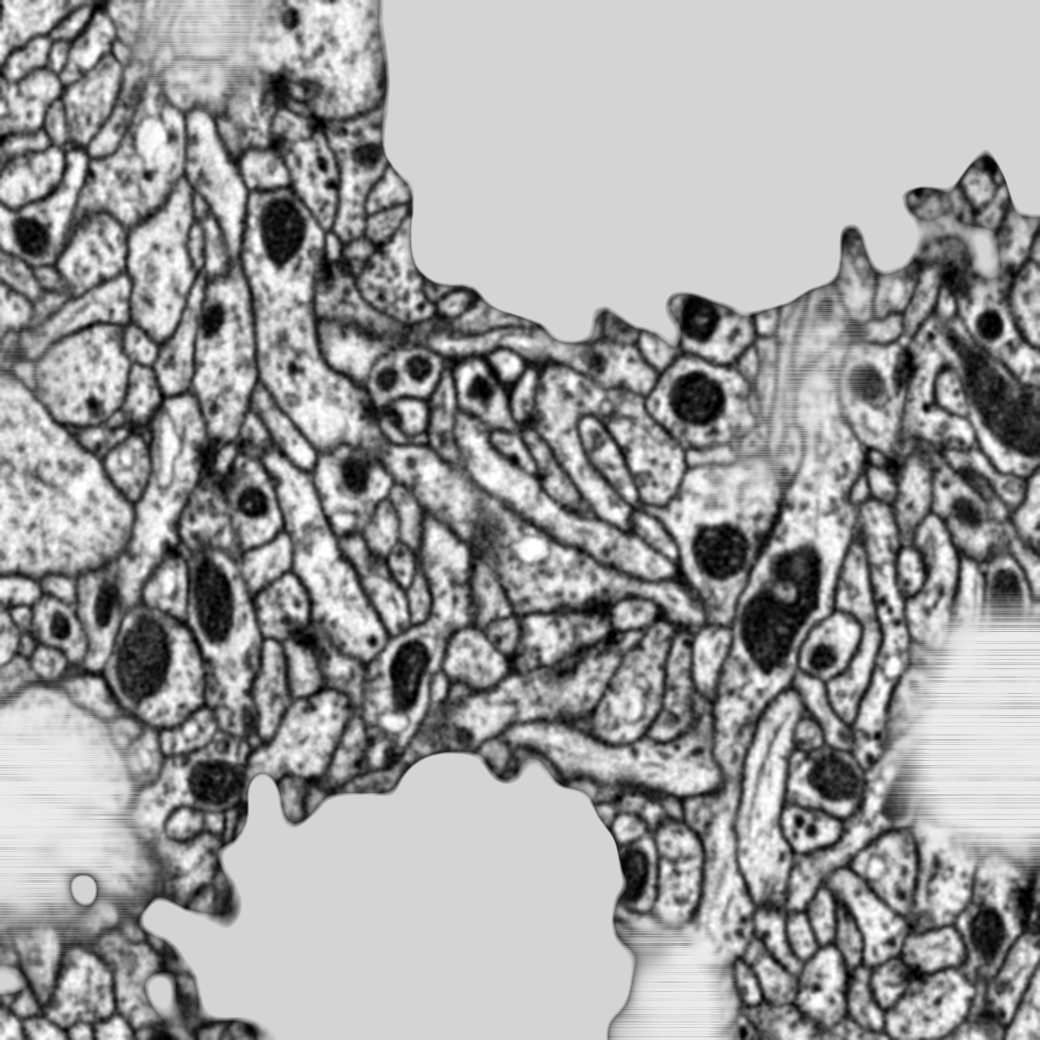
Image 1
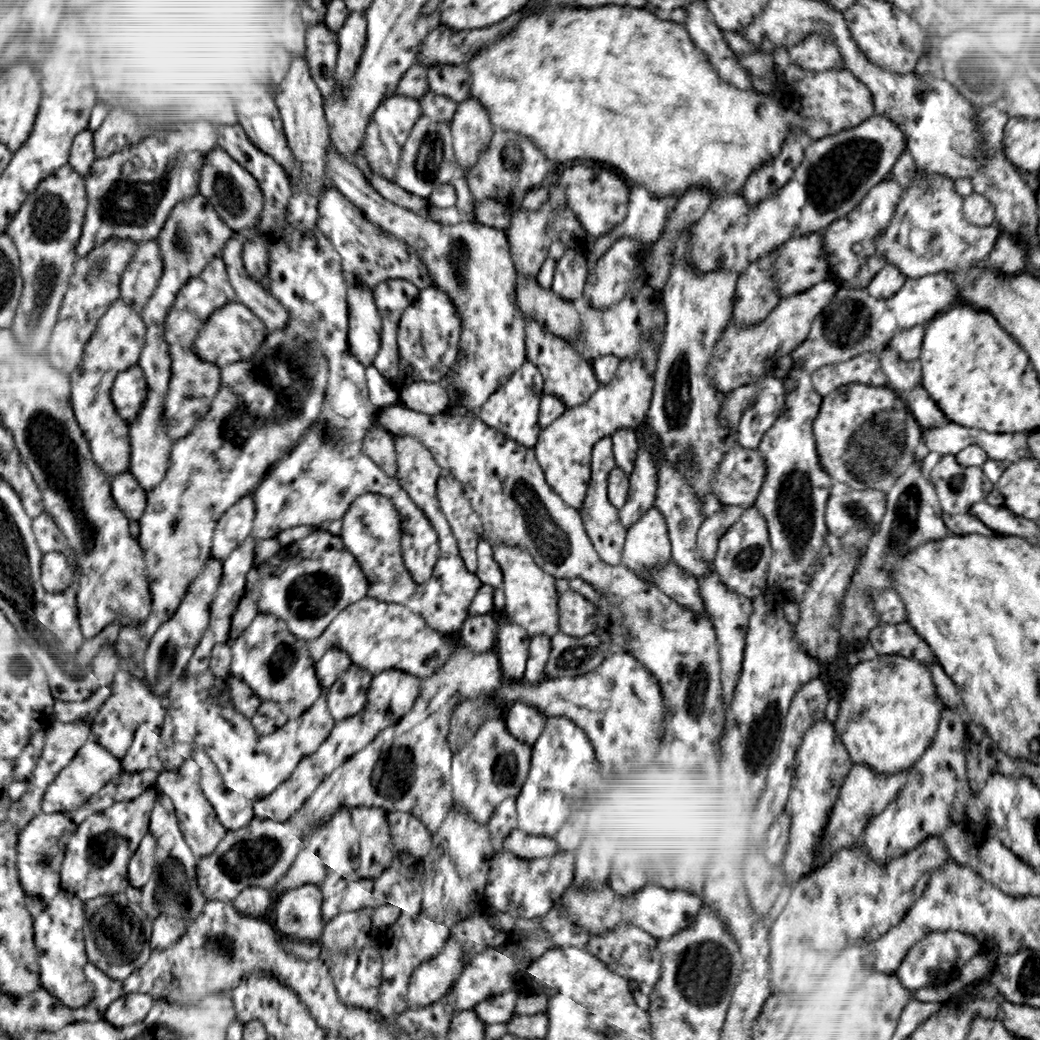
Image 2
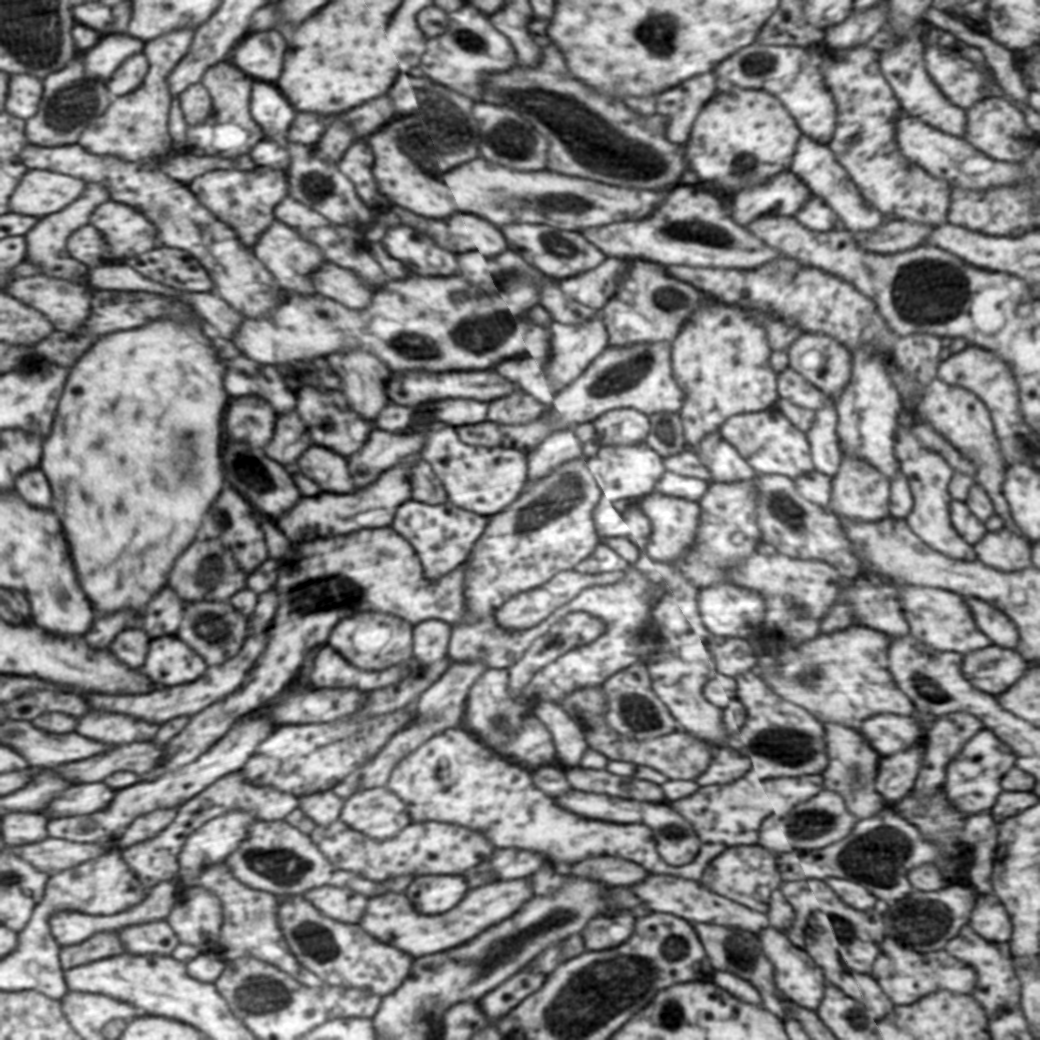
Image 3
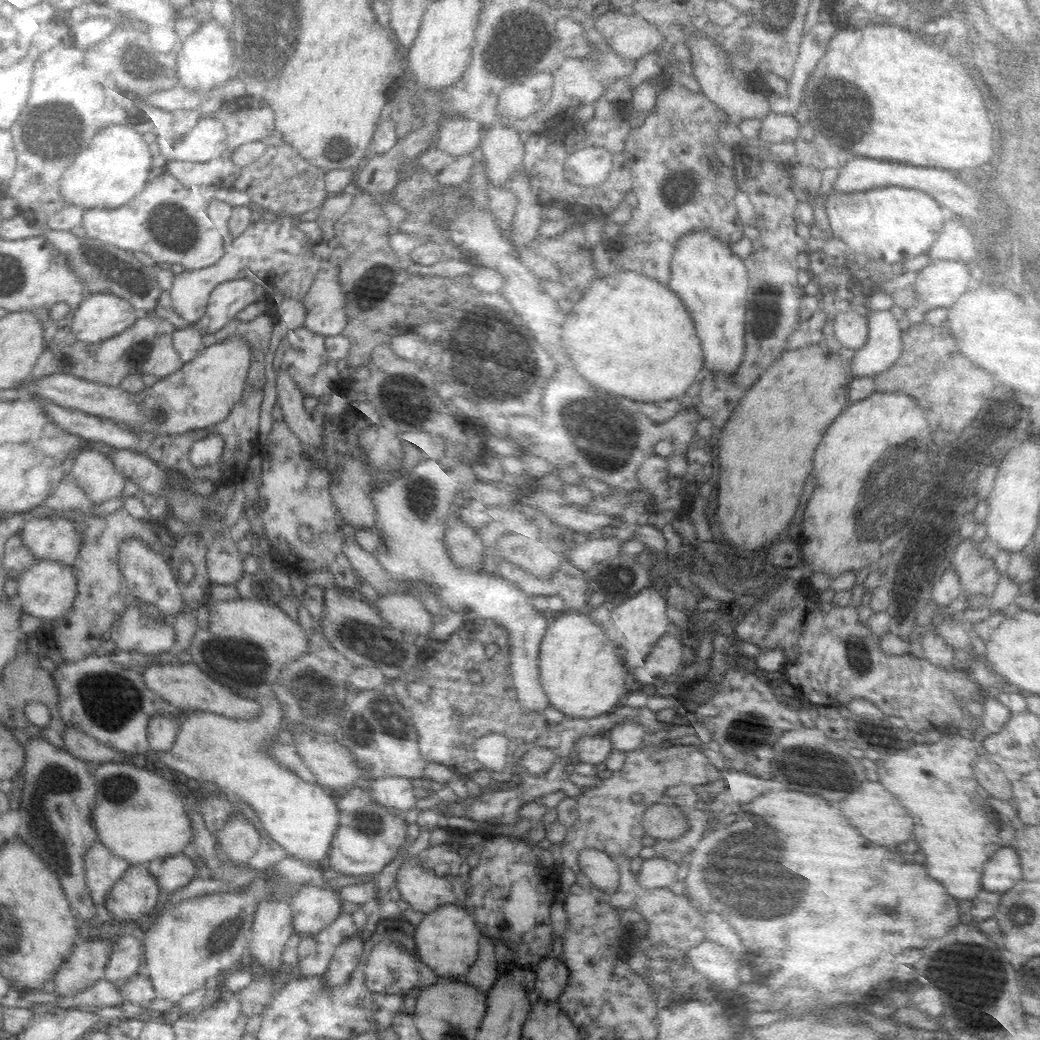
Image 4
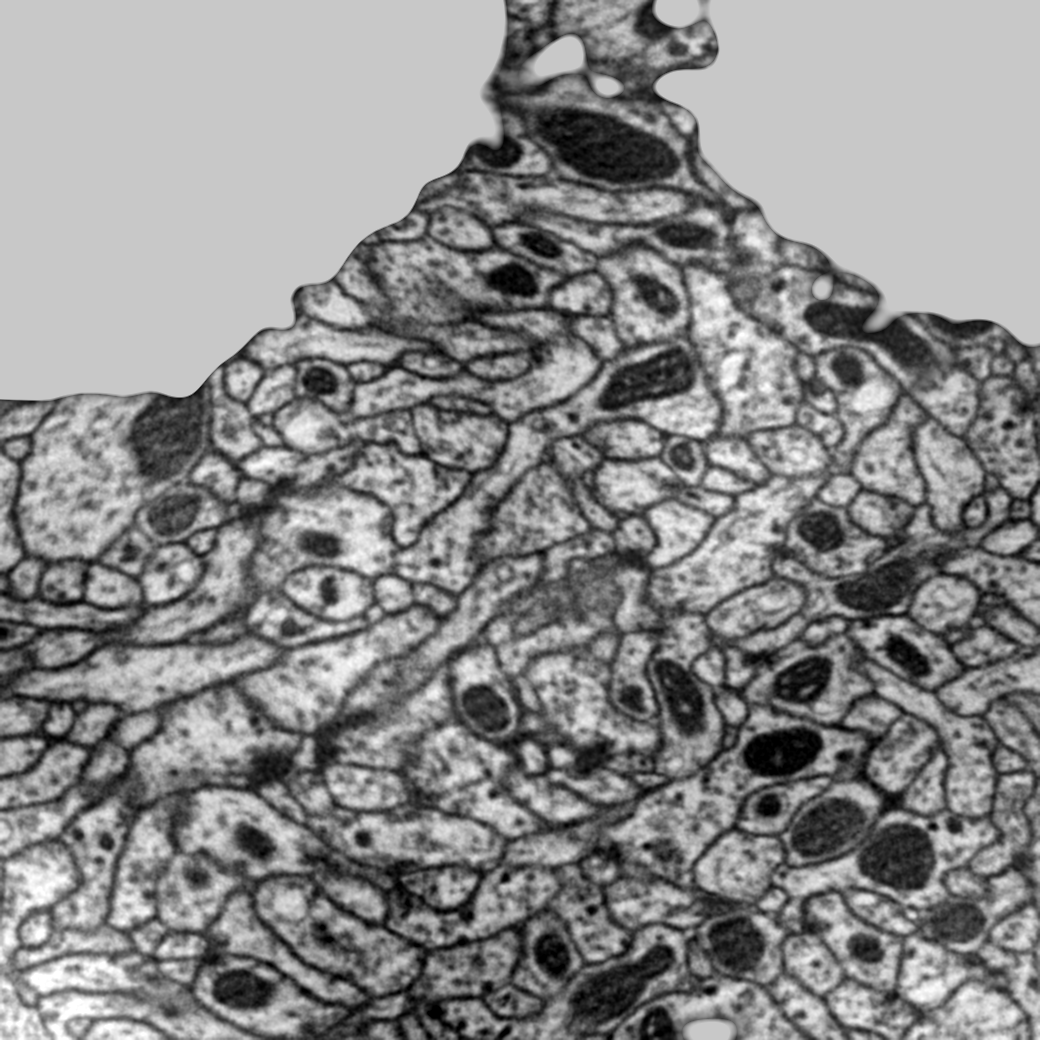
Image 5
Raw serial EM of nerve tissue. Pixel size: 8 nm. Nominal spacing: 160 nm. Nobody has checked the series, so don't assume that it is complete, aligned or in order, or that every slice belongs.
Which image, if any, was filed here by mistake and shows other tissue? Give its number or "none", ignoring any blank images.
4

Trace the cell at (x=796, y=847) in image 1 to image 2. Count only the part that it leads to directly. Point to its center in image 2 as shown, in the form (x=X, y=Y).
(x=273, y=180)

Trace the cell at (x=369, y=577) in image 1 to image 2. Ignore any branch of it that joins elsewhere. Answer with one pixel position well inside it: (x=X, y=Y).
(x=624, y=446)

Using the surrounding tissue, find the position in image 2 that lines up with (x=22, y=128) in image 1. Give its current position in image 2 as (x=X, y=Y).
(x=941, y=998)

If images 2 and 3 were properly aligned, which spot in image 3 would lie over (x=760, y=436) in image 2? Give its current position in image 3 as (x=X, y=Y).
(x=440, y=262)

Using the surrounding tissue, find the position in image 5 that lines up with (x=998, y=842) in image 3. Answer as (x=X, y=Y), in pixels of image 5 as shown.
(x=1012, y=835)

